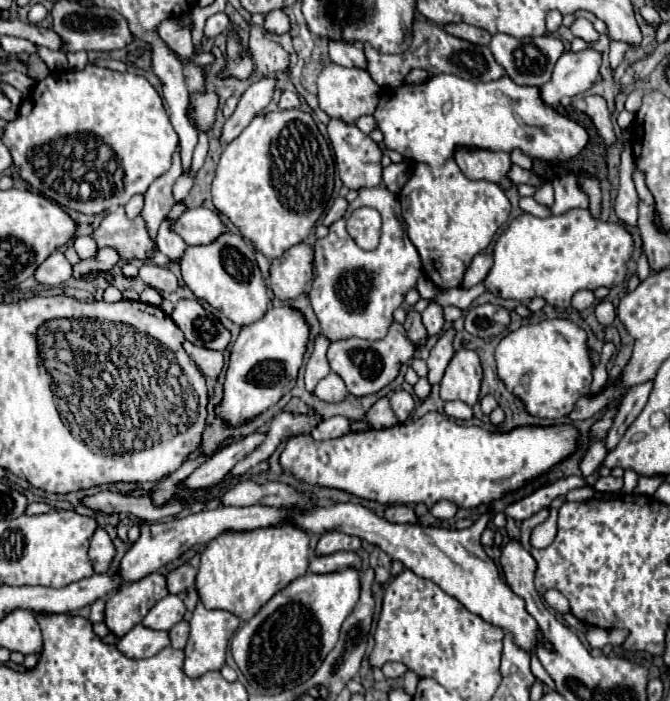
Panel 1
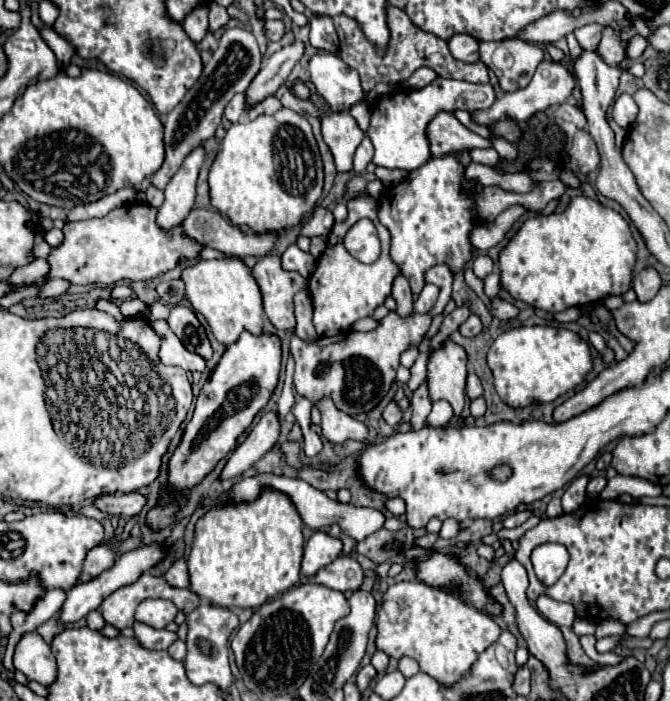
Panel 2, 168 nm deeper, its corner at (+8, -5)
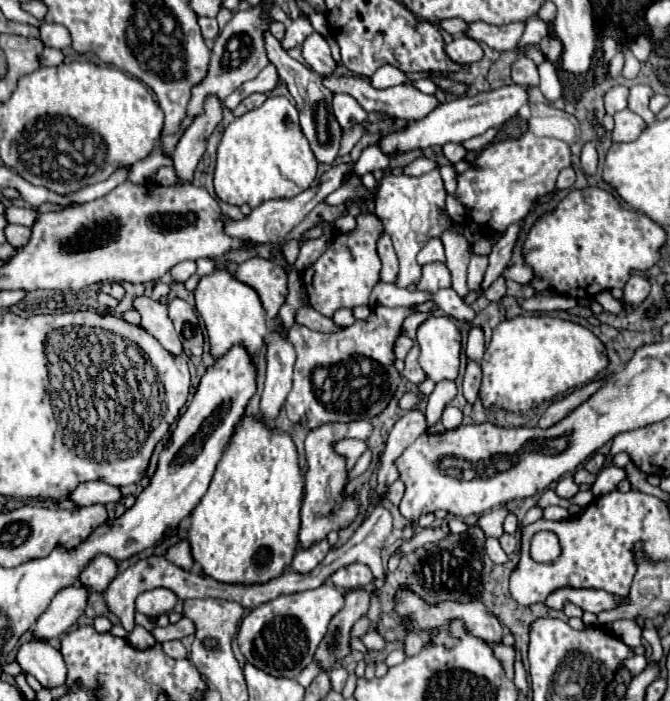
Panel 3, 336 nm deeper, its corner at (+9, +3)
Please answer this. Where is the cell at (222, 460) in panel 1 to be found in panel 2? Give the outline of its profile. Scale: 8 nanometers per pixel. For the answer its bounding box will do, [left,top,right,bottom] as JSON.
[221,410,281,478]

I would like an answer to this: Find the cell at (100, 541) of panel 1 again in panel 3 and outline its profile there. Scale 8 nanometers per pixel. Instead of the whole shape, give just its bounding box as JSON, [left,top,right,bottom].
[80,554,118,592]

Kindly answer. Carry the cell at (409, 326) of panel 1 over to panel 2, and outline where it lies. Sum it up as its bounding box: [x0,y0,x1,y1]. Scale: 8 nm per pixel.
[391,276,413,316]

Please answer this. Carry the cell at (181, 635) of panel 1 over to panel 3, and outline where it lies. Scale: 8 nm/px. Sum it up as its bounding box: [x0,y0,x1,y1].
[162,640,188,658]

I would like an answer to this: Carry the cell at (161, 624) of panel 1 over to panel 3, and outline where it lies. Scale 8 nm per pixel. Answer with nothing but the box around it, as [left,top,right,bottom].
[136,588,178,618]

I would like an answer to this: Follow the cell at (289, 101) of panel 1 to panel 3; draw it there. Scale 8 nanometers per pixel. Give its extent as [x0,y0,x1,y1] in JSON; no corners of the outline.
[234,94,268,116]

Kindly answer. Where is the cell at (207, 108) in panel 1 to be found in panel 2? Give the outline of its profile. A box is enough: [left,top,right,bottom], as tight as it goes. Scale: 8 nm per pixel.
[151,26,261,190]

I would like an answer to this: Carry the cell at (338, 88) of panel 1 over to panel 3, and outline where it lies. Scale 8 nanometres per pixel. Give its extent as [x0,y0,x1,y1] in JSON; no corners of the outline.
[302,32,338,76]

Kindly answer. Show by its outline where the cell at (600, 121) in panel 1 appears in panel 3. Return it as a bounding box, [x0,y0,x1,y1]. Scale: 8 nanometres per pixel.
[580,142,598,174]

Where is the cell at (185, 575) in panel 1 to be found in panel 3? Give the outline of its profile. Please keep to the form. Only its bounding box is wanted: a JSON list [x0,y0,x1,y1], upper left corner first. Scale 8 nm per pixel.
[166,540,194,572]

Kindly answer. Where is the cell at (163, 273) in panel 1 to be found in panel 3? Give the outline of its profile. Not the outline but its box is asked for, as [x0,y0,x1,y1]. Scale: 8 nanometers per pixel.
[170,262,196,282]

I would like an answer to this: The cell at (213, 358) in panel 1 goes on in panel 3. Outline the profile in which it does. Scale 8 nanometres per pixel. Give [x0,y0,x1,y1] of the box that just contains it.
[134,296,184,356]

